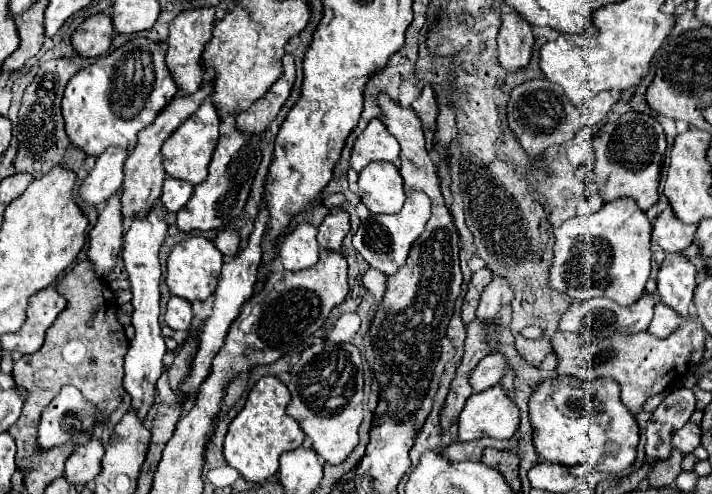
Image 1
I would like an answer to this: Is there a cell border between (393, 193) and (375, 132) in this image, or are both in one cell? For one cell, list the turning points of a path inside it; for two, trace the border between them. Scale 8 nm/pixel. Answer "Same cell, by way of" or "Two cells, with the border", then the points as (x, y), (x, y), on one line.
Two cells, with the border (359, 172), (362, 171), (364, 167), (367, 167), (370, 163), (376, 161), (387, 161), (397, 163)

